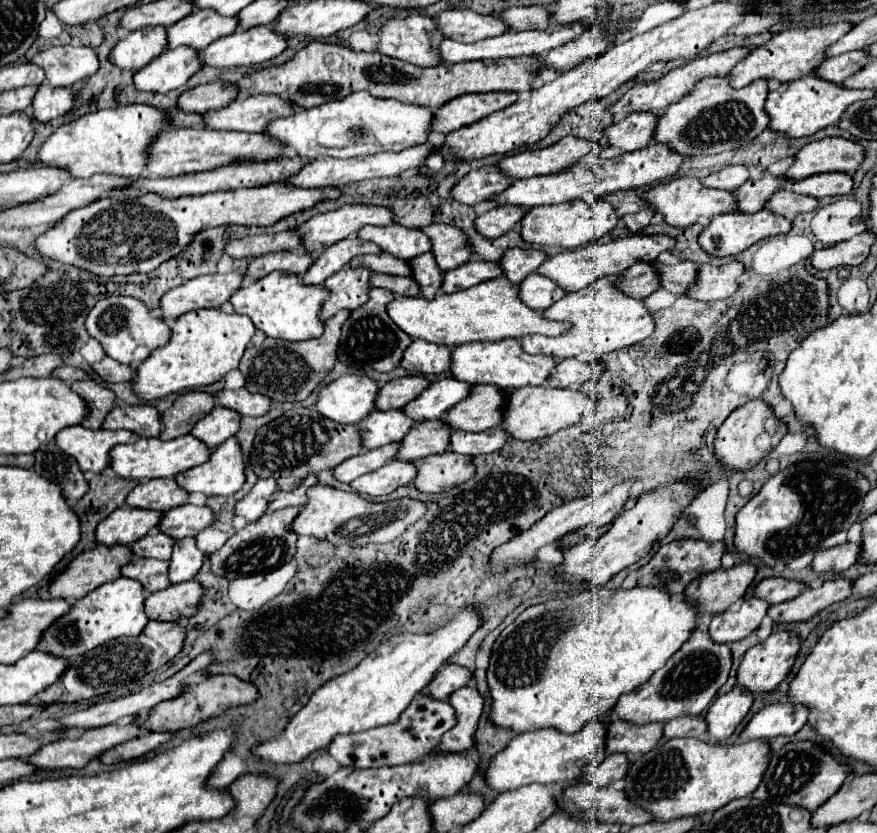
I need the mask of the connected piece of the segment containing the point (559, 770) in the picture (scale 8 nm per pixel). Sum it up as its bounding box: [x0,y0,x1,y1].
[485,717,609,793]

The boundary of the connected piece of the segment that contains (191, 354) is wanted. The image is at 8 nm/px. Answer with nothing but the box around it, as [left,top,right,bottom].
[133,309,255,401]

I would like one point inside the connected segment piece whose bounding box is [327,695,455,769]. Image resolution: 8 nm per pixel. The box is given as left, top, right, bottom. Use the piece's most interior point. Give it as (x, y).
(420, 727)

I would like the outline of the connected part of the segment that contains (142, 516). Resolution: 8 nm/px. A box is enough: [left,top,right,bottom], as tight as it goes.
[97,507,163,545]

